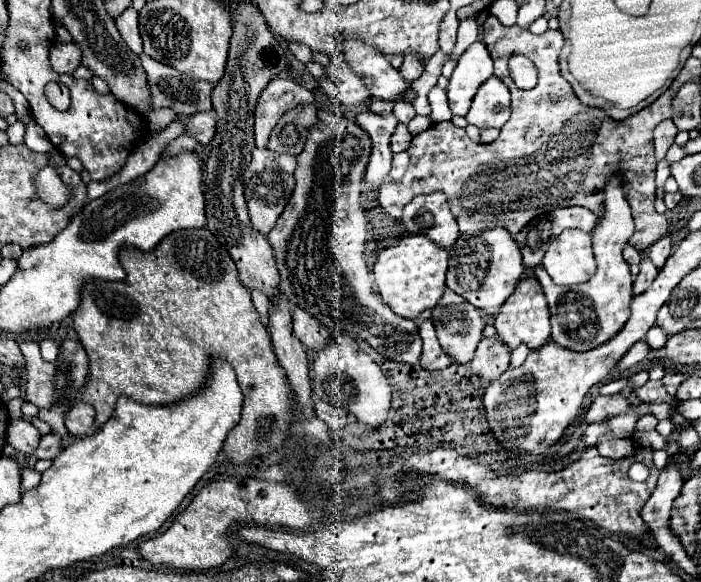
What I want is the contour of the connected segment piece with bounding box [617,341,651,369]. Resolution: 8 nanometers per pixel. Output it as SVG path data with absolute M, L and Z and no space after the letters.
M639 341L639 343L635 343L631 349L629 349L629 353L619 361L619 365L617 365L617 369L627 369L627 367L633 367L635 363L639 363L639 361L643 361L645 357L647 357L647 353L651 351L651 347L645 343L645 341Z

